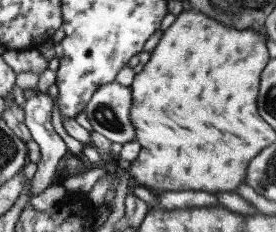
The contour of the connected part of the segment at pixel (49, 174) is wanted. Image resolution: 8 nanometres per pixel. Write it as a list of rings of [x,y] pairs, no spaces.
[[[37,93],[27,99],[24,109],[24,122],[29,128],[33,141],[40,147],[41,161],[31,178],[30,193],[39,195],[55,183],[62,159],[70,152],[63,139],[51,124],[51,111],[55,99],[49,94]]]

